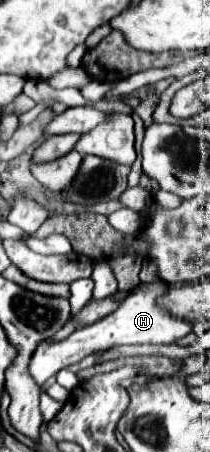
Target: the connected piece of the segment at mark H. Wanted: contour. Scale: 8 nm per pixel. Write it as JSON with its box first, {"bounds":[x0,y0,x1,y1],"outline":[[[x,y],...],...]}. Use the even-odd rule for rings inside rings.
{"bounds":[28,280,194,422],"outline":[[[160,280],[140,284],[140,286],[136,286],[136,290],[132,290],[132,294],[122,302],[120,310],[116,310],[114,314],[102,318],[96,324],[90,324],[90,326],[74,330],[74,334],[70,334],[62,342],[44,342],[44,344],[40,344],[36,348],[36,352],[30,358],[28,372],[30,372],[32,380],[36,382],[36,386],[40,388],[40,410],[42,410],[42,416],[44,416],[46,422],[52,420],[56,416],[56,412],[62,408],[62,402],[56,402],[54,398],[50,398],[42,390],[42,384],[50,376],[58,374],[58,370],[68,368],[68,366],[80,362],[82,358],[86,358],[86,356],[90,356],[90,354],[94,354],[98,350],[100,352],[108,350],[112,346],[120,346],[120,344],[172,344],[178,338],[194,332],[194,322],[176,318],[166,308],[162,308],[158,304],[158,298],[162,298],[166,294],[166,290],[168,290],[168,286],[164,282],[160,282]]]}

